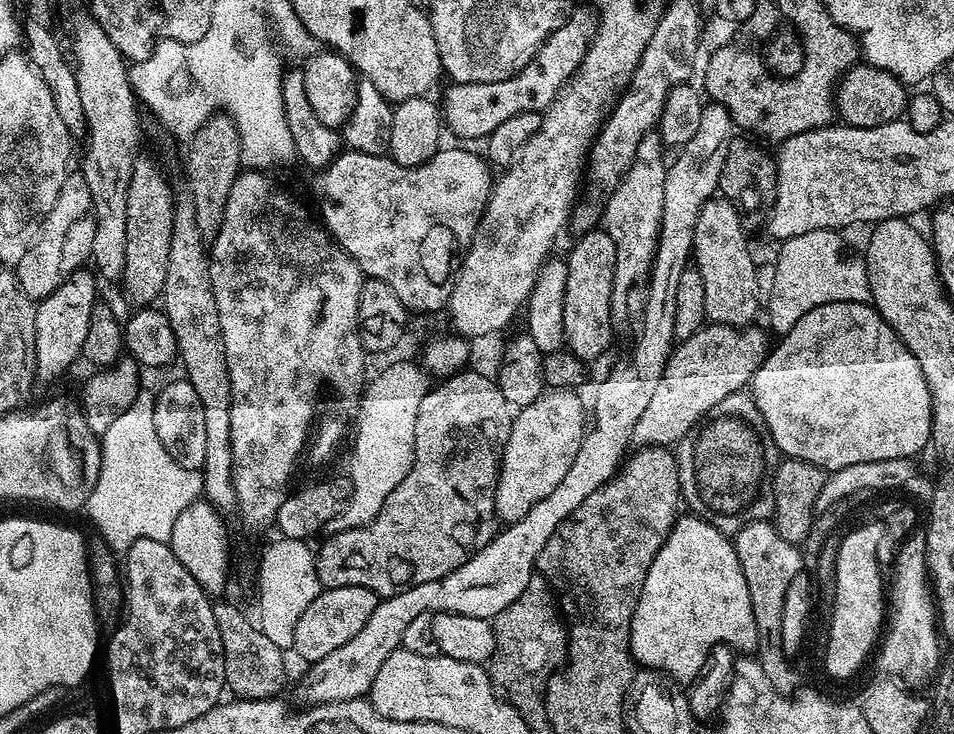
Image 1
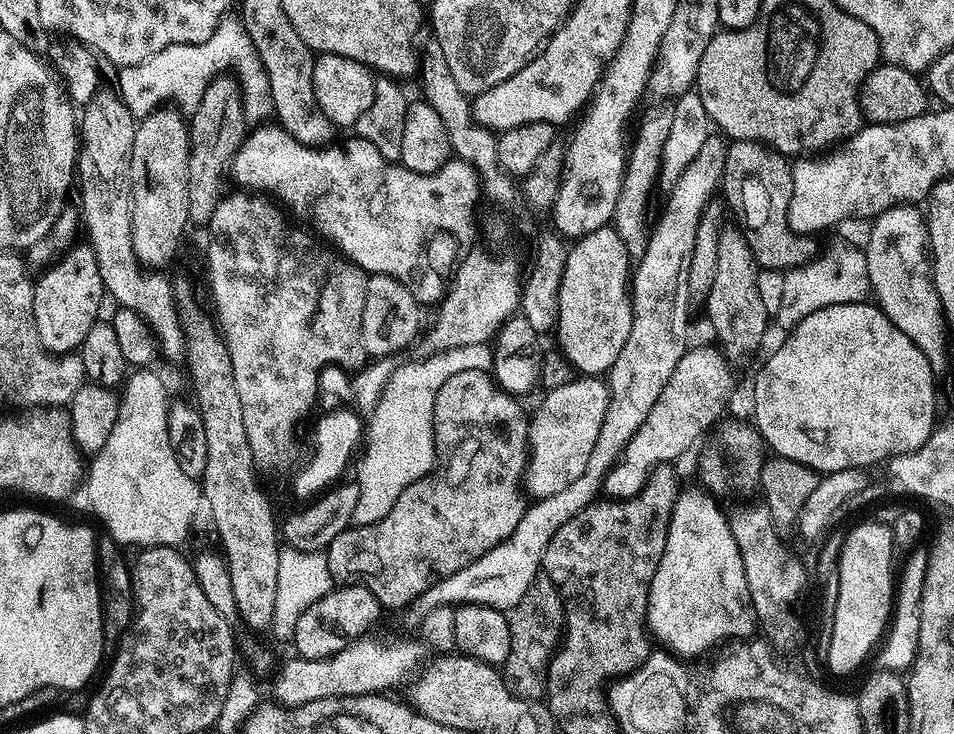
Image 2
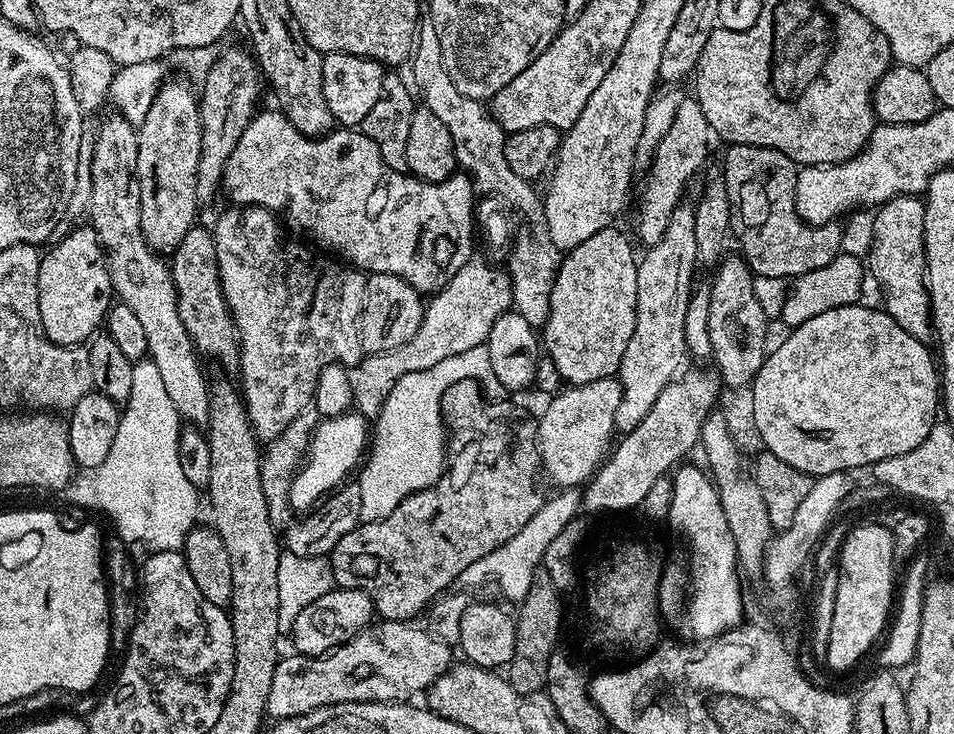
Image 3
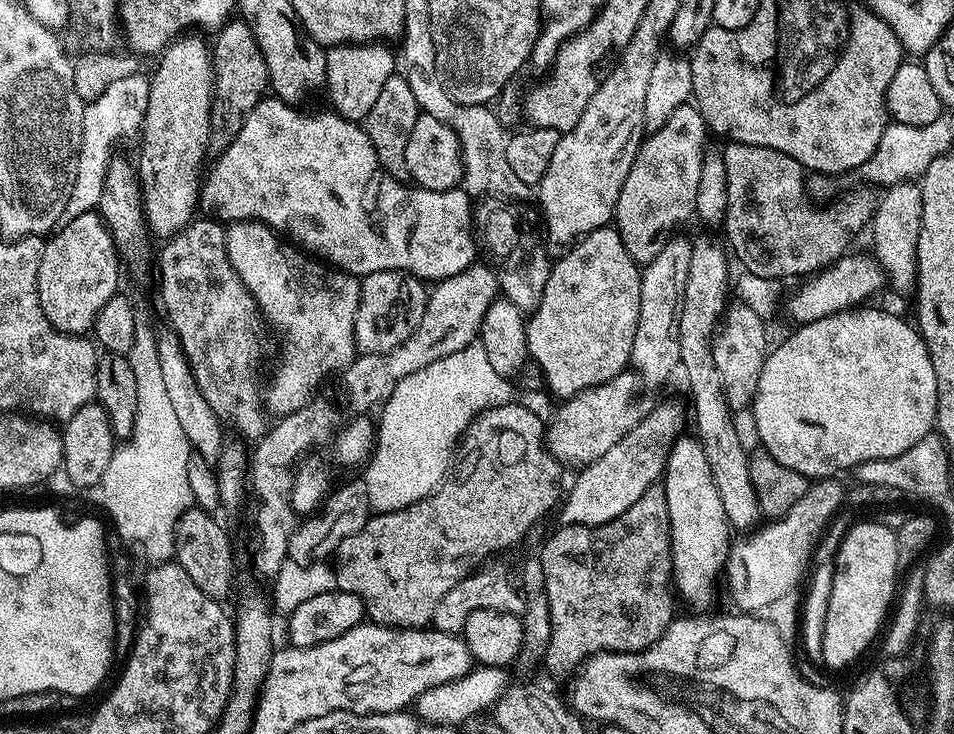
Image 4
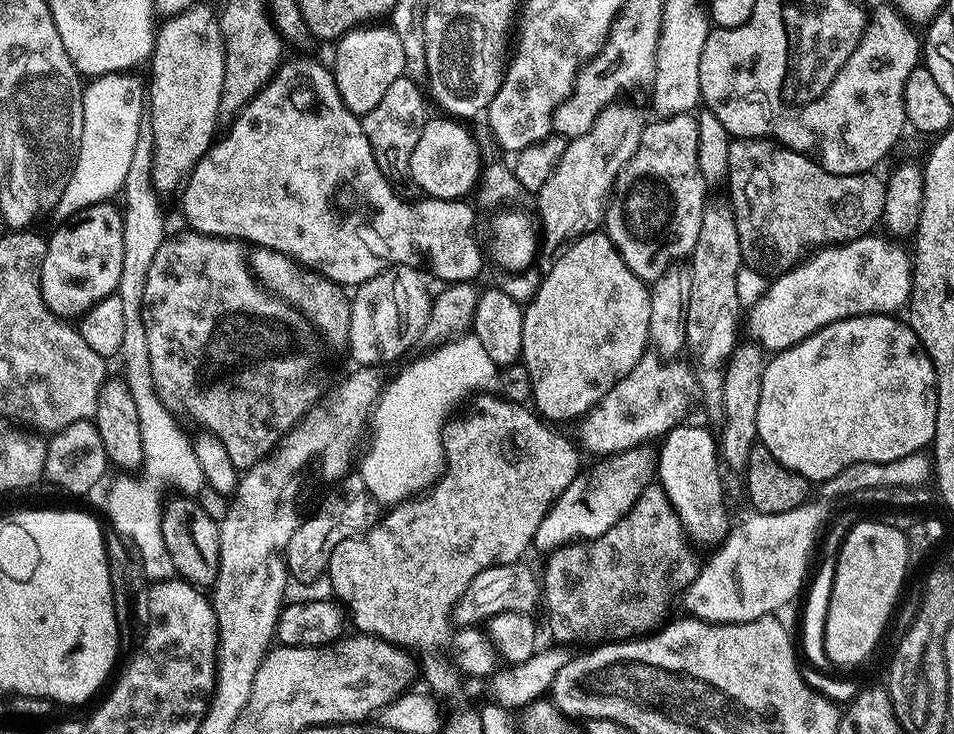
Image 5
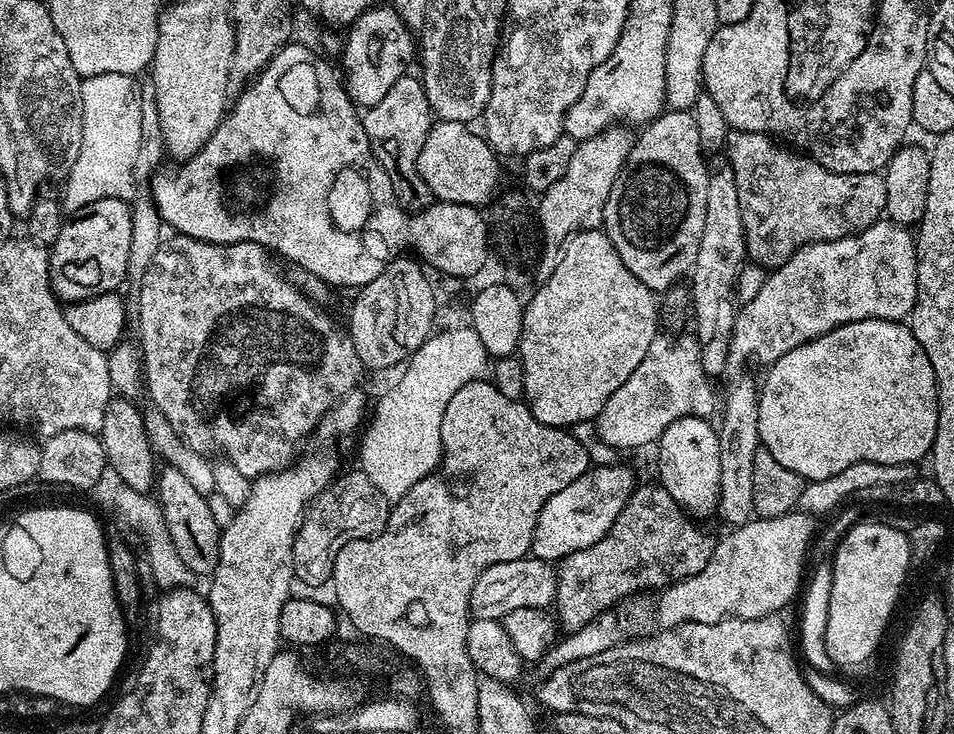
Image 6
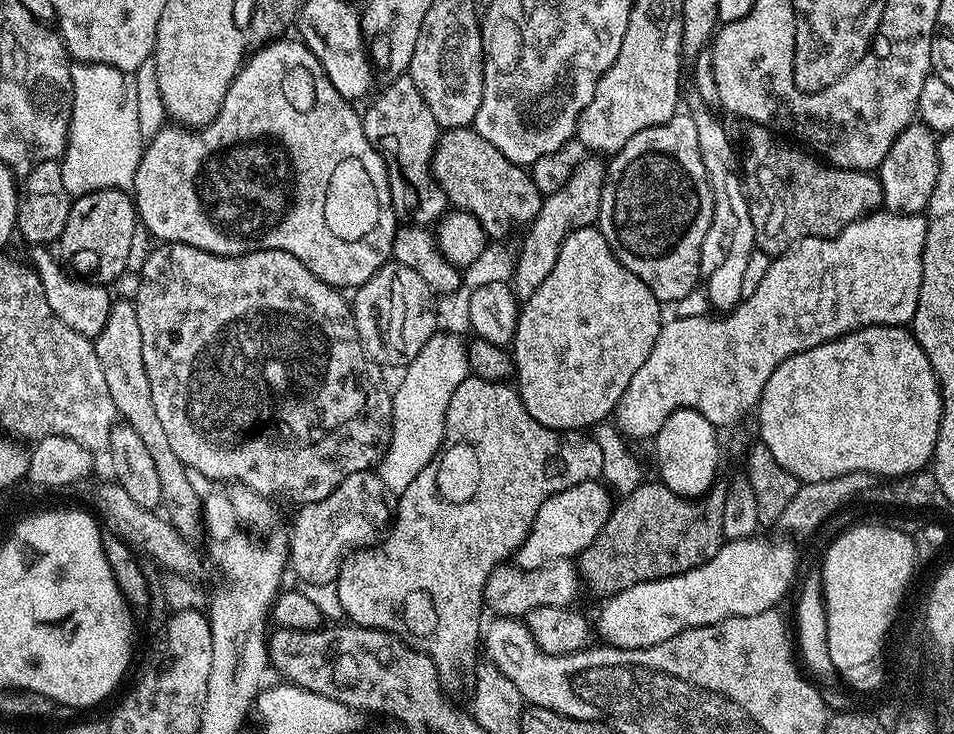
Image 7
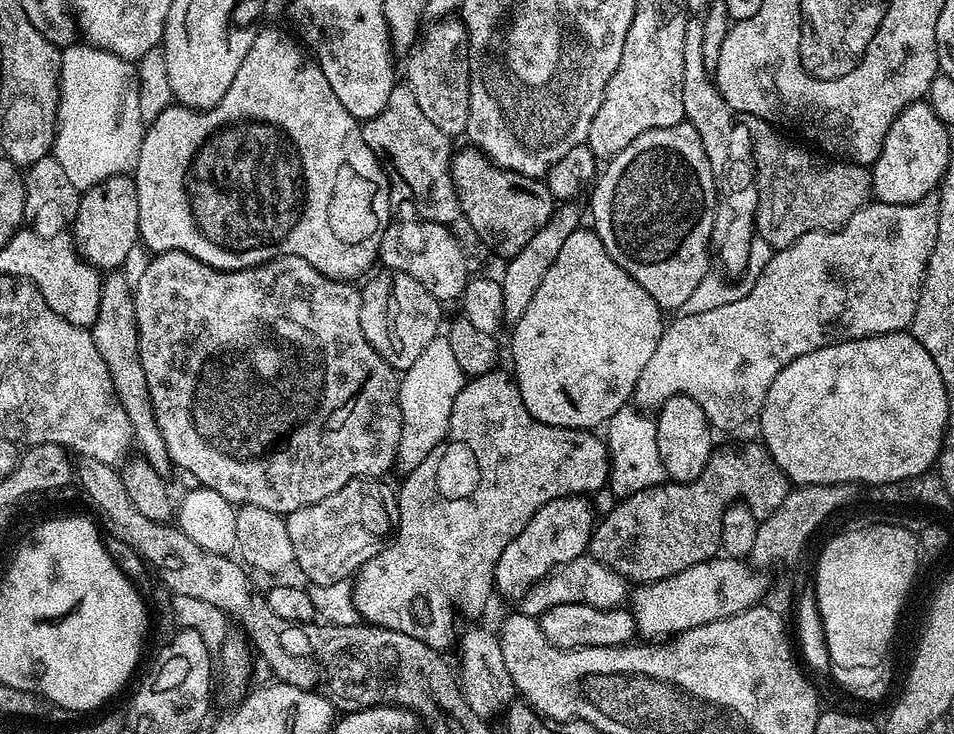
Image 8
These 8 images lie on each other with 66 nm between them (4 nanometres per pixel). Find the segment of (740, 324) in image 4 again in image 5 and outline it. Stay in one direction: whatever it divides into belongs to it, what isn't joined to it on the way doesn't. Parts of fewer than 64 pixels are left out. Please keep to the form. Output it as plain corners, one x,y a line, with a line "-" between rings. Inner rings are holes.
741,343
732,352
728,365
724,368
724,393
722,402
724,425
718,432
718,444
722,449
723,459
734,471
743,473
748,467
750,450
758,442
756,419
758,418
758,398
762,394
762,374
766,363
765,349
759,343

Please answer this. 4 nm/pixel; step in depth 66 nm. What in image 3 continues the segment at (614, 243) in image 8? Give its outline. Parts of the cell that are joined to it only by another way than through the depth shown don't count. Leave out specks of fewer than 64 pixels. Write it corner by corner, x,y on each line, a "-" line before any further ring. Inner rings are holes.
686,98
682,106
678,106
678,114
674,114
674,122
670,130
666,130
666,138
662,138
652,158
652,167
647,173
648,185
640,196
640,209
636,212
636,232
644,246
660,241
670,214
681,203
683,196
680,195
683,194
688,179
699,170
700,163
708,154
708,136
710,137
710,129
706,114
702,114
702,106
698,106
695,98

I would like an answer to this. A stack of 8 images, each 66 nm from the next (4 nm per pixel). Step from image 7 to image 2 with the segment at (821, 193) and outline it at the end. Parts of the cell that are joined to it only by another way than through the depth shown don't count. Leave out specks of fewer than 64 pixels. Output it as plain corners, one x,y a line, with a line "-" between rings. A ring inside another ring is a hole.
733,140
728,144
722,181
722,196
732,208
743,230
747,245
761,269
786,272
809,259
805,237
792,231
788,208
793,196
793,176
789,159
754,140

